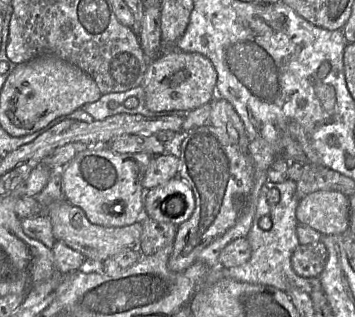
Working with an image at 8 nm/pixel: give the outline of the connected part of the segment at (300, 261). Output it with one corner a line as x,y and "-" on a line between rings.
322,241
301,245
292,254
293,270
302,277
318,277
325,269
328,260
328,250

